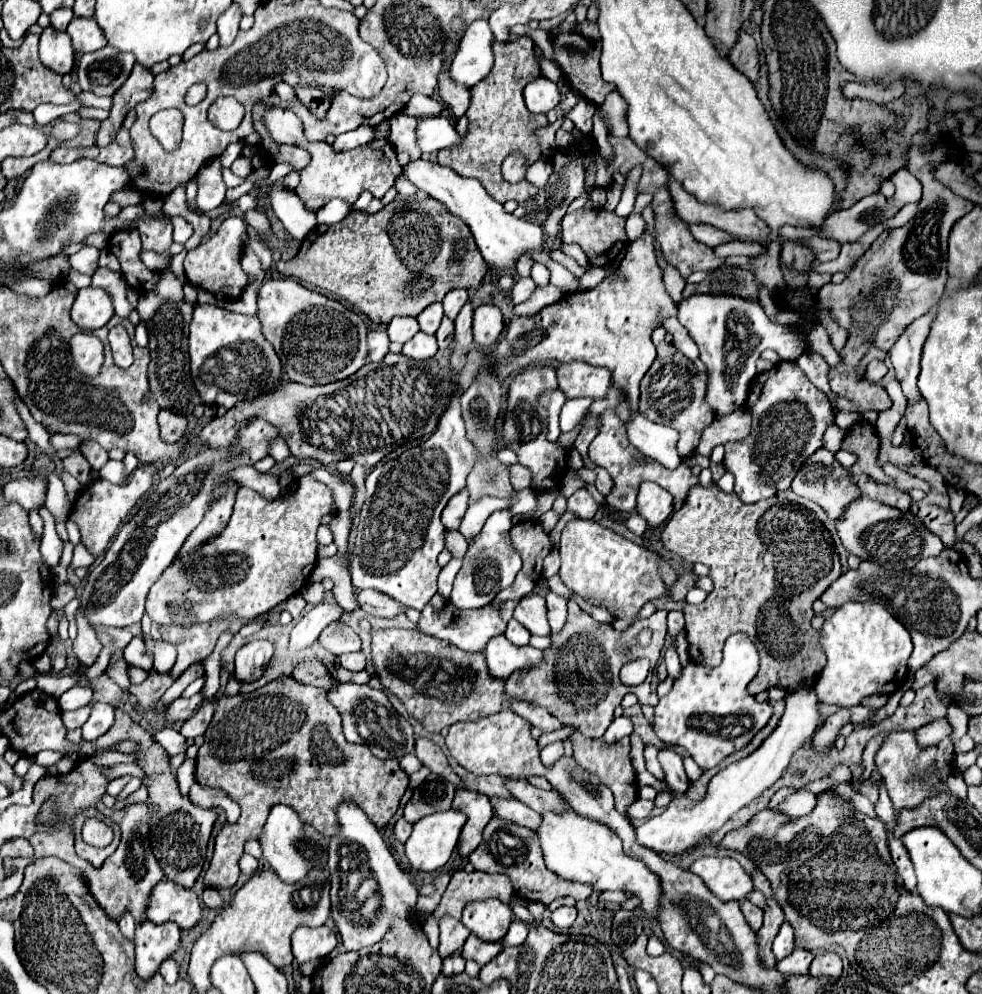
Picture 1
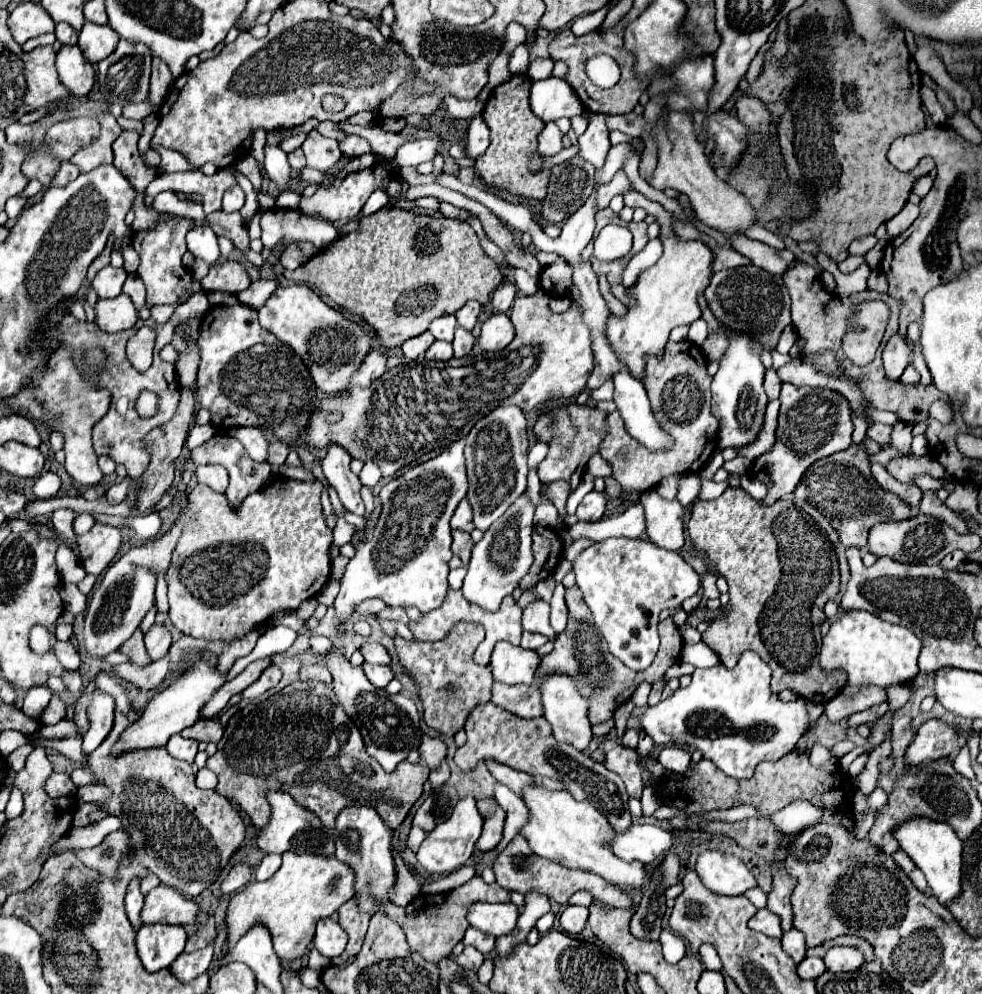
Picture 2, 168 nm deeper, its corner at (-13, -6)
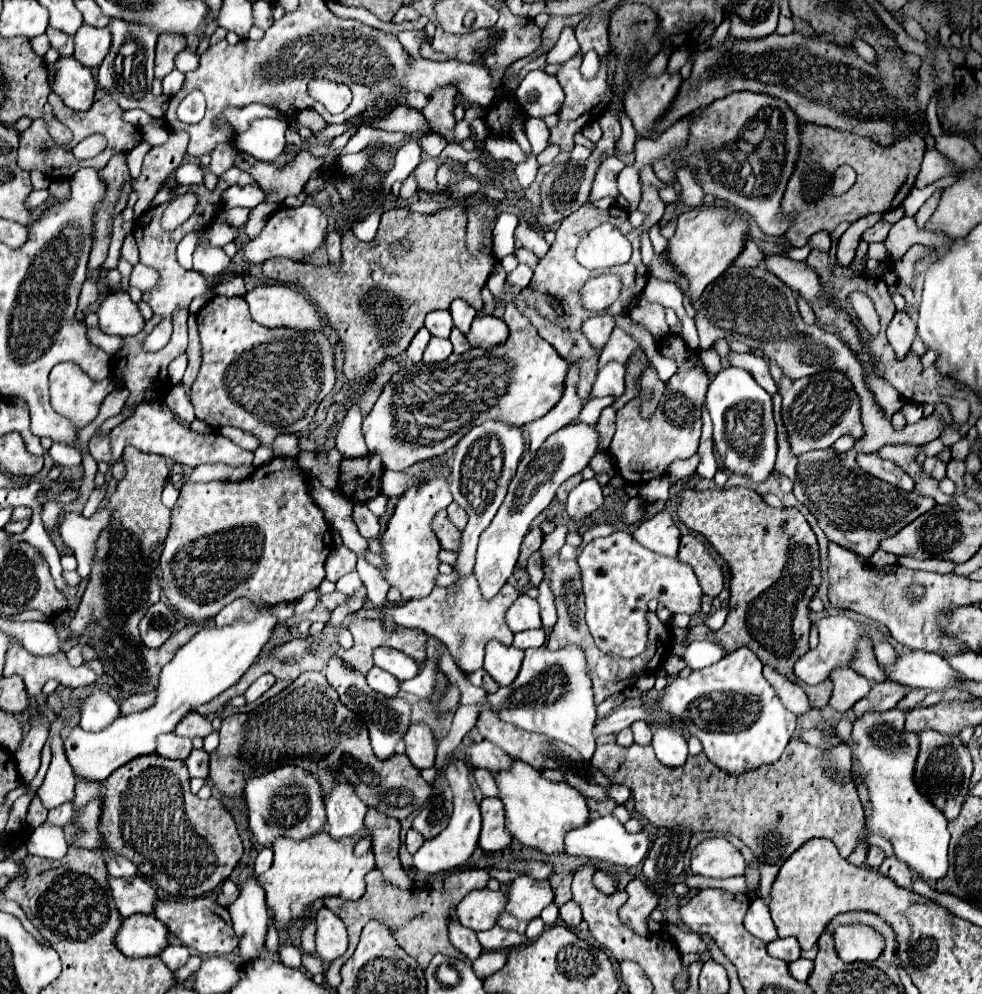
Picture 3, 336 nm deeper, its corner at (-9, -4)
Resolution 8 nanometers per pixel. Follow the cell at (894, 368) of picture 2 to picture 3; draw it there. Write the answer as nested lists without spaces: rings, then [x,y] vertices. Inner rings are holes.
[[[896,312],[896,316],[888,324],[888,342],[898,358],[904,358],[906,352],[910,352],[914,334],[916,334],[914,320],[906,312]]]

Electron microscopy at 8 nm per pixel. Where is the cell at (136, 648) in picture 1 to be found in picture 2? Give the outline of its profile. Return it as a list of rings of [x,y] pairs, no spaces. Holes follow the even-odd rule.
[[[152,626],[148,630],[148,634],[144,636],[144,642],[146,642],[146,650],[148,650],[148,656],[152,660],[160,660],[168,654],[168,648],[170,648],[170,630],[166,626]]]

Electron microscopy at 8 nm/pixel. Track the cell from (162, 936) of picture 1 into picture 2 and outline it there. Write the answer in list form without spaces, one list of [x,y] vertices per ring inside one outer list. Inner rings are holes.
[[[144,924],[136,932],[138,956],[148,972],[170,968],[170,964],[182,954],[184,944],[186,944],[186,932],[182,926]]]

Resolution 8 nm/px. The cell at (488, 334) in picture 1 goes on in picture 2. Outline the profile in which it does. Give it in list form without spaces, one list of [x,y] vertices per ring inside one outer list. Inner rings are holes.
[[[502,312],[492,314],[484,324],[482,324],[482,334],[480,334],[480,346],[486,352],[502,350],[514,340],[514,324],[510,318]]]

